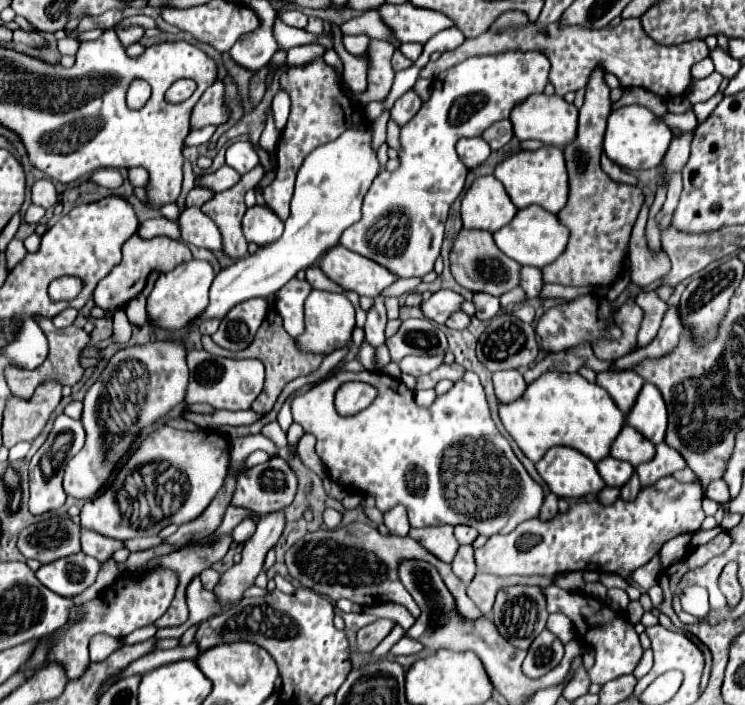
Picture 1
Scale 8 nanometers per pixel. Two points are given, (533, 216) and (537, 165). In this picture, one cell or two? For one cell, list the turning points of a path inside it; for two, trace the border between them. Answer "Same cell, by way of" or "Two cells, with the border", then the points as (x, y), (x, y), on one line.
Two cells, with the border (518, 209), (524, 209), (525, 207), (530, 206), (539, 206), (542, 207), (542, 210), (549, 211), (550, 214), (557, 214)

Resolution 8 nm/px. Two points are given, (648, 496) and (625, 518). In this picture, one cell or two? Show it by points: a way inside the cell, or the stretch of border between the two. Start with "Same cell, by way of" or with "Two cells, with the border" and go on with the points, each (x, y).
Same cell, by way of (633, 530)

